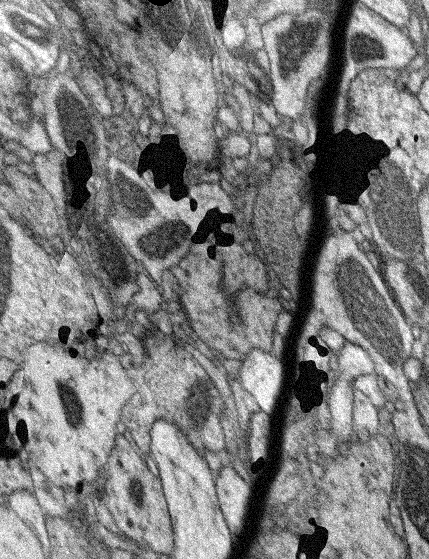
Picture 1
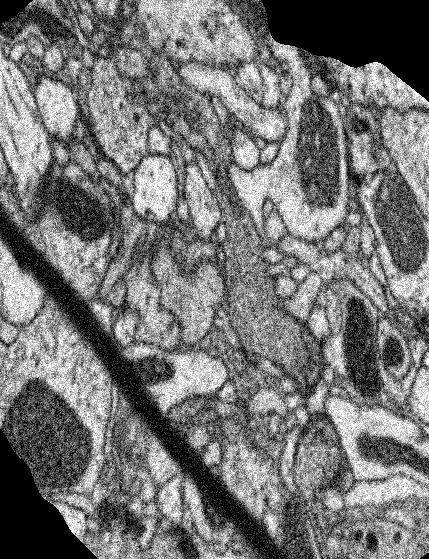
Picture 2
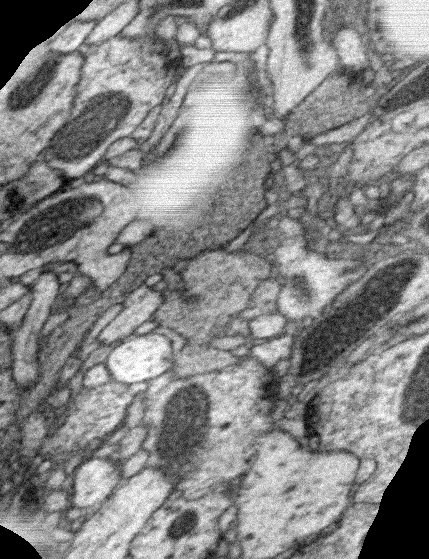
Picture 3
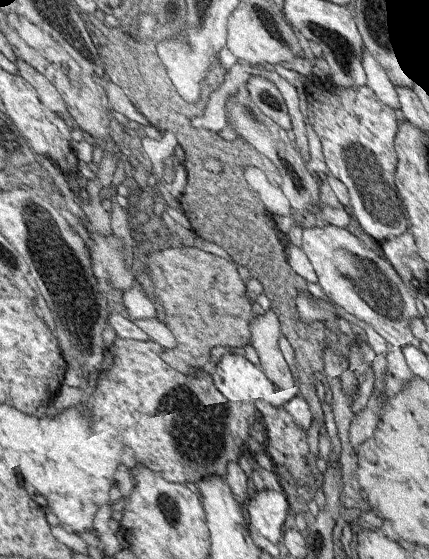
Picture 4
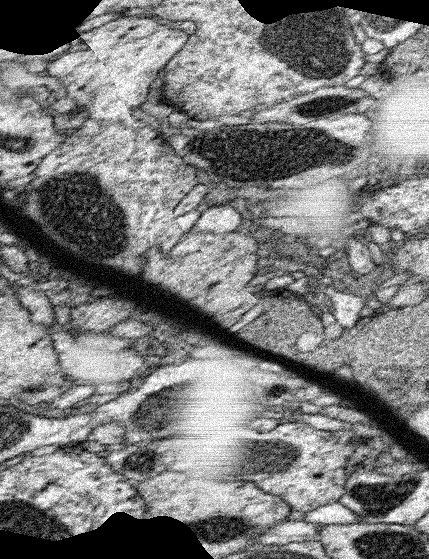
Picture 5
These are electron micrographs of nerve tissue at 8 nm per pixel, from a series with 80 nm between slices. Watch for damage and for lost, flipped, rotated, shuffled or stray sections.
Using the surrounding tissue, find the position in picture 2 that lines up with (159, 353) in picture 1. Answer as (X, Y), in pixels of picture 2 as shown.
(75, 278)

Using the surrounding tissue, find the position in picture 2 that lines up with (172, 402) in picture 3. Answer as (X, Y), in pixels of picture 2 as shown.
(98, 209)

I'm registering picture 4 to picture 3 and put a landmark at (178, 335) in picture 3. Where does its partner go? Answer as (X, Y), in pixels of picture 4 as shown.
(222, 350)

